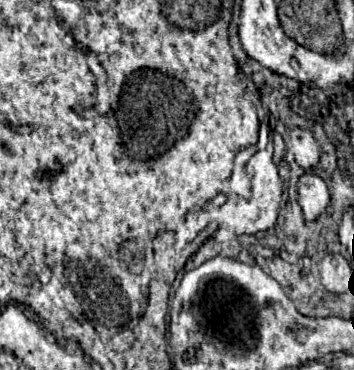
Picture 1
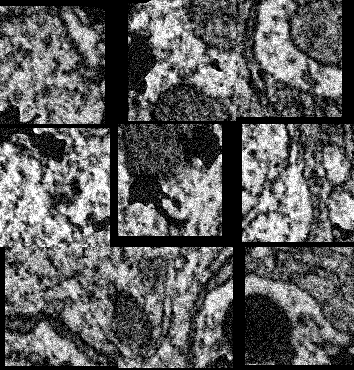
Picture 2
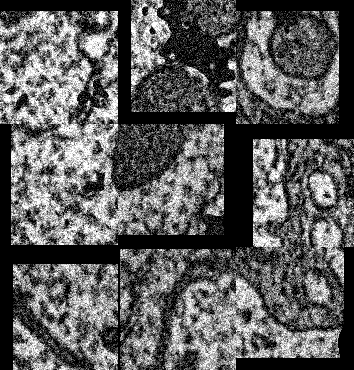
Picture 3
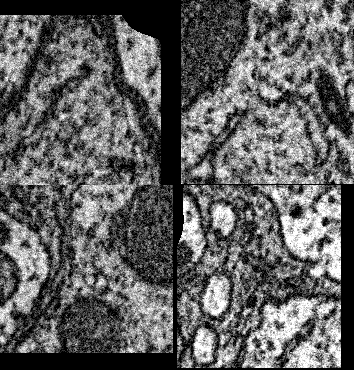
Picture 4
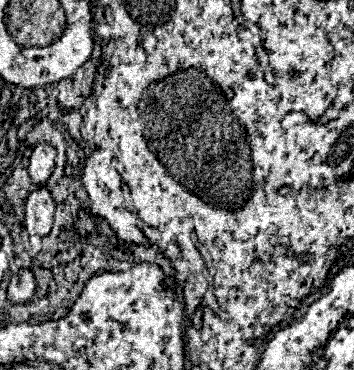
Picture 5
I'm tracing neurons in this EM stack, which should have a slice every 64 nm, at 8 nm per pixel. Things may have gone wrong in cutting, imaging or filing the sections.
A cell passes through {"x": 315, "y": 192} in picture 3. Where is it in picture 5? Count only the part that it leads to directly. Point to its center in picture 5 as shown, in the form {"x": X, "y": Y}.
{"x": 42, "y": 161}

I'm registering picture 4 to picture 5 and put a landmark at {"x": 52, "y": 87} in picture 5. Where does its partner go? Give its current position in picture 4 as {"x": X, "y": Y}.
{"x": 22, "y": 217}

